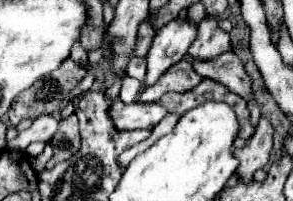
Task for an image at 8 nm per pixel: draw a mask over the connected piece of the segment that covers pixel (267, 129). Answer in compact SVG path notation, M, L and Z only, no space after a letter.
M261 117L257 131L247 141L247 145L235 149L235 157L239 159L239 169L237 169L237 175L241 177L239 181L251 183L253 173L267 165L271 149L273 149L273 127L265 117Z

